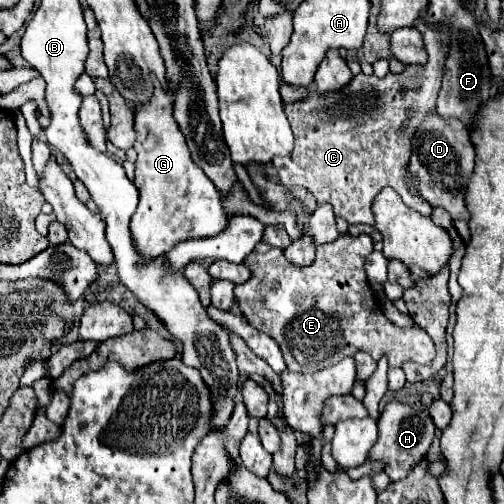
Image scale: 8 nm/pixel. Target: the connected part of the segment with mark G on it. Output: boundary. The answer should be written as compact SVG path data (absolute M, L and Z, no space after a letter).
M153 80L153 96L135 108L135 186L139 190L139 208L131 218L131 232L139 254L145 260L167 254L179 242L191 238L209 238L225 230L229 216L221 208L221 192L191 160L185 136L173 120L173 84L163 88Z

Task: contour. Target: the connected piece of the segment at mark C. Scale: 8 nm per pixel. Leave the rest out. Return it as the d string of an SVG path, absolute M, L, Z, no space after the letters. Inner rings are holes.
M425 24L423 42L427 50L425 64L409 64L401 74L389 72L385 78L359 74L341 92L327 96L317 96L311 86L303 102L285 106L287 120L295 134L295 150L287 158L275 158L273 164L287 188L307 188L317 198L317 204L331 204L335 216L345 218L349 224L373 226L371 204L383 186L395 188L409 208L427 218L431 216L433 208L413 196L403 182L413 132L425 116L435 110L445 68L445 52L449 52L449 44L441 44L441 32L429 28L429 24ZM409 110L413 110L413 116L407 120Z

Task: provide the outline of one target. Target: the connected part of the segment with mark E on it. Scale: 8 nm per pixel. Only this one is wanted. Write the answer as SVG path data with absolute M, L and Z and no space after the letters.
M341 234L335 242L319 246L317 258L307 268L293 266L285 256L283 250L273 248L265 242L259 242L255 250L245 258L245 266L251 270L251 278L235 288L237 302L249 320L251 326L257 330L269 334L281 348L283 360L287 364L287 370L291 372L317 372L327 366L337 364L345 356L353 356L357 350L363 350L371 354L371 358L377 362L381 356L387 356L389 366L401 366L403 362L417 362L417 364L431 364L435 358L435 346L421 328L397 328L391 324L383 312L379 302L375 300L375 292L367 284L367 276L363 270L365 256L373 252L373 240L367 234L351 236Z

